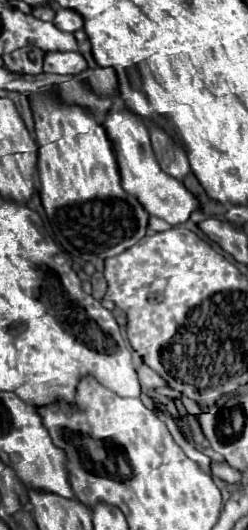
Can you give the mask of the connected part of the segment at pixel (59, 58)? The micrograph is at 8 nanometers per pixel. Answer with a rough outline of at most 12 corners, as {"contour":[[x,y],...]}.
{"contour":[[46,53],[44,71],[76,75],[86,69],[80,53]]}

